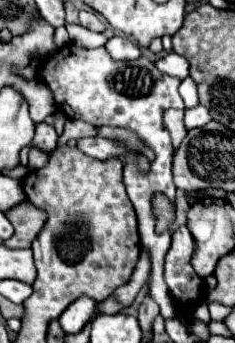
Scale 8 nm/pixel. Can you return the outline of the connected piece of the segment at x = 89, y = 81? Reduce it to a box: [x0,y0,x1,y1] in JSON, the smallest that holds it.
[39,45,183,319]

